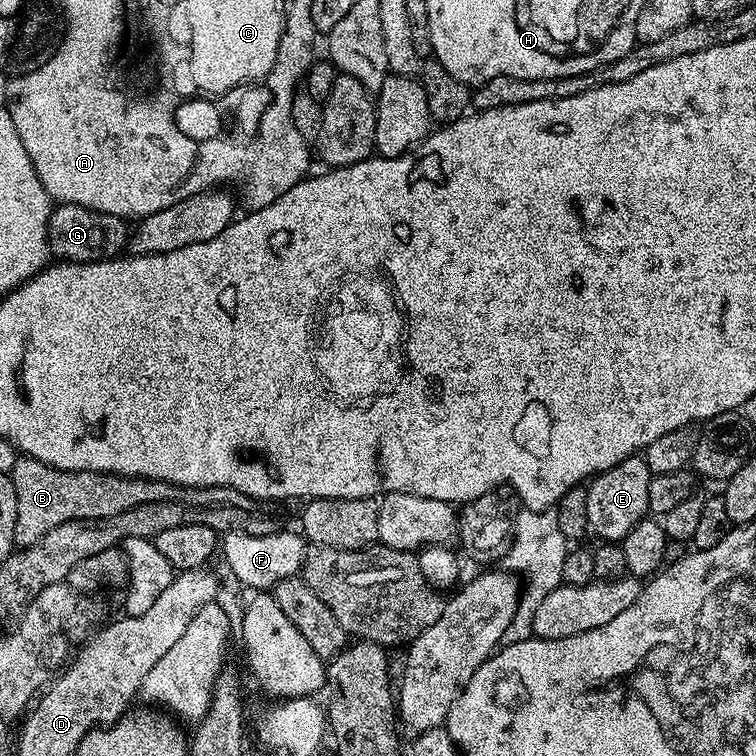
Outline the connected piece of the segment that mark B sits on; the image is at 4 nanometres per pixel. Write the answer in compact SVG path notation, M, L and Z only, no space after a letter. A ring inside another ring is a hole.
M17 455L10 471L14 494L18 494L17 545L38 542L42 534L72 519L110 518L122 510L134 511L158 503L183 504L188 508L238 506L253 510L254 501L245 492L233 488L182 488L175 491L162 480L145 480L138 476L113 476L110 472L60 472L32 456ZM176 492L176 493L172 493Z

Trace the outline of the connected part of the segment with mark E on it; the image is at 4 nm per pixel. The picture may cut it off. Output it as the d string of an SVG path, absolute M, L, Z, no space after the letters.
M640 454L626 458L618 462L618 466L593 476L587 485L586 494L586 518L591 535L601 536L599 539L604 542L623 541L624 536L630 534L630 530L634 530L634 526L638 526L638 522L649 515L648 503L652 500L652 483L654 483L652 472L648 469L648 463L644 461L643 455Z

